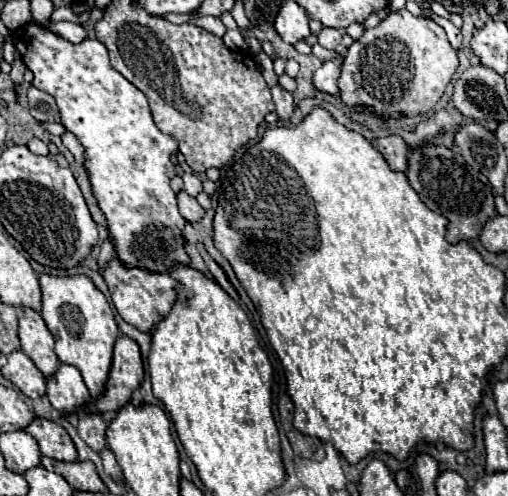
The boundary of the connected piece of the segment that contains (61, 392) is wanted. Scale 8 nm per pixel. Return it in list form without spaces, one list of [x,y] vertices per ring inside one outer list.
[[[62,363],[56,373],[46,379],[46,393],[52,407],[60,413],[72,413],[90,401],[80,369],[68,363]]]

